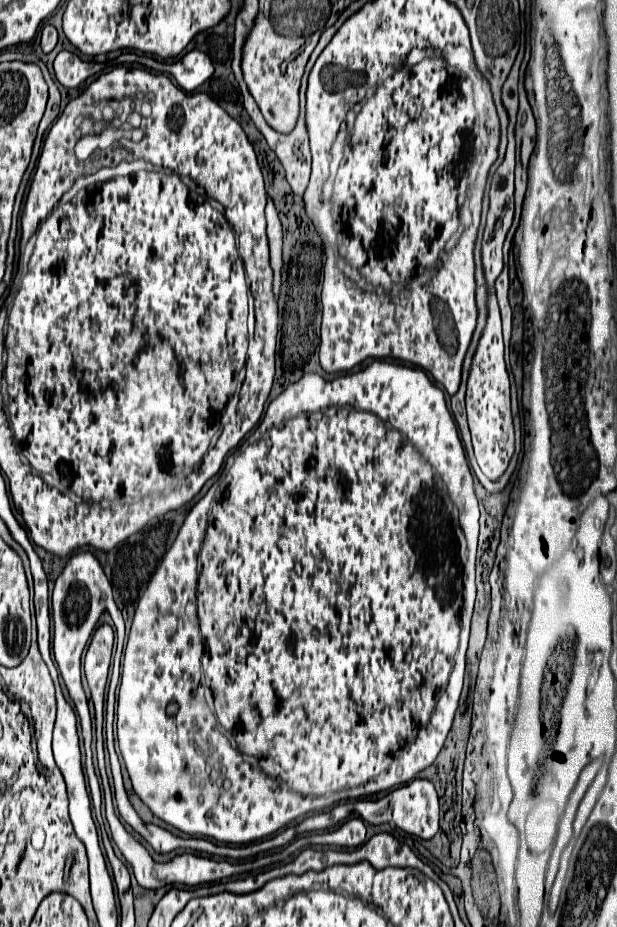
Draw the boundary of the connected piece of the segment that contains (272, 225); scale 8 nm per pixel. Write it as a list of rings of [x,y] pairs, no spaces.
[[[268,196],[268,204],[266,204],[266,234],[268,234],[268,244],[270,244],[270,266],[274,272],[274,282],[272,282],[272,292],[274,298],[278,302],[280,298],[280,288],[282,288],[282,224],[276,212],[276,206],[272,202],[272,198]]]

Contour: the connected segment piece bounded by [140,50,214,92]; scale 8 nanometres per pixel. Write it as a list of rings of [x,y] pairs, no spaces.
[[[190,50],[178,62],[172,62],[172,64],[150,58],[150,56],[140,56],[140,64],[146,68],[152,68],[152,70],[158,70],[158,72],[172,74],[172,78],[178,82],[178,86],[186,92],[196,90],[214,72],[212,60],[200,50]]]

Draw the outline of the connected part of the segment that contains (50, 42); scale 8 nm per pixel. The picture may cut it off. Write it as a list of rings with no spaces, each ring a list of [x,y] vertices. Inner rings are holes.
[[[46,24],[46,26],[42,28],[40,42],[41,48],[44,50],[44,54],[52,52],[52,50],[54,50],[54,46],[56,46],[56,42],[58,42],[58,34],[56,34],[56,28],[54,28],[52,24]]]

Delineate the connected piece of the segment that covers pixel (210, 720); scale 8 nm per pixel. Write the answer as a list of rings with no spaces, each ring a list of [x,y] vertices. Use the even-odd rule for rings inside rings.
[[[374,359],[370,366],[366,366],[364,370],[356,372],[356,374],[346,374],[346,376],[338,376],[334,380],[324,380],[320,374],[304,374],[298,382],[290,384],[276,400],[270,402],[266,414],[264,414],[264,420],[260,422],[260,426],[257,427],[256,434],[254,434],[258,440],[244,440],[244,444],[240,446],[240,452],[236,454],[234,458],[234,464],[228,468],[228,476],[224,478],[224,482],[220,484],[216,482],[207,492],[207,494],[196,503],[188,512],[184,524],[176,536],[171,548],[166,551],[166,556],[162,558],[162,564],[157,567],[154,574],[151,576],[148,582],[148,588],[146,592],[142,594],[138,606],[136,606],[136,614],[134,614],[134,620],[132,620],[132,628],[130,628],[130,636],[128,636],[128,644],[126,644],[126,650],[124,650],[124,660],[122,660],[122,682],[120,682],[120,702],[118,702],[118,708],[116,708],[116,716],[118,716],[118,742],[120,742],[120,752],[122,752],[122,758],[126,762],[126,770],[130,774],[130,780],[132,780],[132,786],[134,786],[134,792],[140,796],[140,800],[160,818],[164,820],[166,824],[186,832],[186,834],[192,834],[192,836],[206,836],[206,838],[214,838],[216,842],[228,842],[228,844],[250,844],[250,842],[256,842],[256,840],[262,840],[266,836],[272,836],[276,834],[276,830],[280,828],[286,828],[286,824],[310,814],[310,812],[320,812],[329,809],[335,804],[338,804],[345,800],[356,800],[358,798],[364,798],[364,796],[370,796],[370,794],[378,794],[378,792],[384,792],[384,790],[390,790],[394,788],[396,784],[402,786],[406,782],[410,782],[412,778],[416,778],[418,772],[422,772],[424,768],[428,768],[436,756],[440,754],[442,746],[444,746],[444,740],[452,728],[452,720],[454,720],[454,714],[458,708],[460,695],[464,683],[464,675],[466,668],[466,653],[468,649],[471,620],[474,611],[474,604],[476,598],[476,583],[475,583],[475,567],[476,556],[479,537],[479,518],[480,509],[479,502],[476,500],[476,494],[474,494],[474,486],[472,486],[472,472],[470,472],[470,466],[468,466],[468,460],[466,460],[466,454],[464,454],[464,448],[460,444],[460,438],[458,438],[458,428],[446,408],[446,400],[444,400],[444,392],[434,386],[430,382],[430,378],[422,372],[422,369],[418,367],[408,366],[396,361],[388,359]],[[424,466],[434,466],[434,472],[442,478],[444,486],[448,488],[448,496],[452,498],[452,502],[456,504],[456,508],[460,510],[460,528],[462,532],[440,532],[440,518],[424,518],[424,496],[428,492],[428,482],[430,482],[430,470],[424,472]],[[170,702],[178,702],[180,706],[180,712],[176,716],[166,716],[166,706]],[[396,752],[398,752],[398,782],[396,782],[396,770],[394,770],[394,764],[396,764]],[[242,754],[250,754],[258,760],[258,766],[250,766],[243,758]]]

